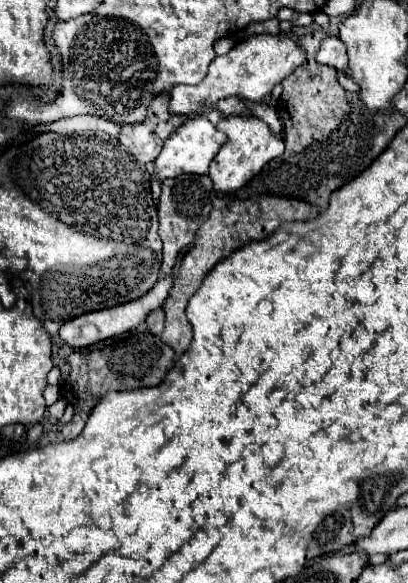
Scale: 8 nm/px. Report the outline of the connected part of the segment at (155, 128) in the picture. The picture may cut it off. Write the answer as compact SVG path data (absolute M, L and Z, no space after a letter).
M160 95L150 103L150 115L146 121L136 125L122 125L120 141L130 149L130 153L142 161L150 163L158 157L164 141L186 121L190 115L170 115L168 113L168 95Z

